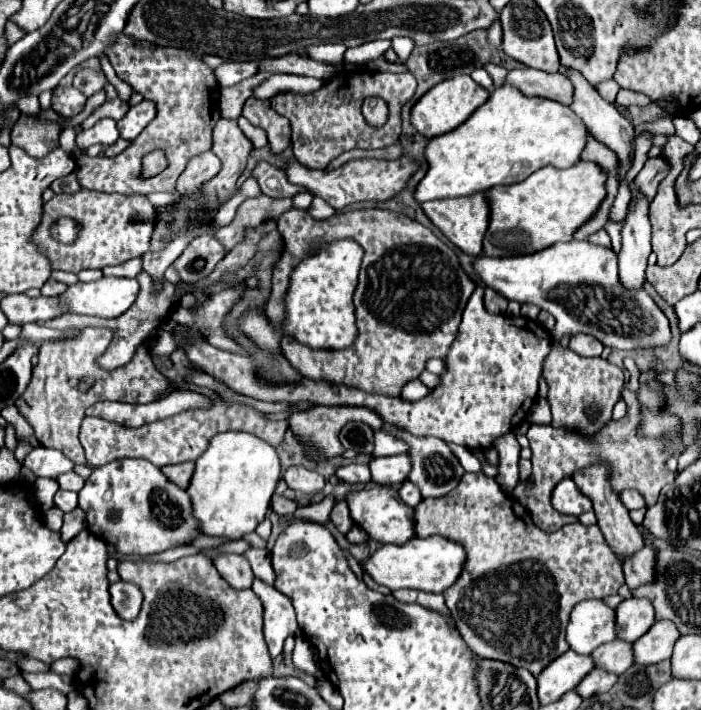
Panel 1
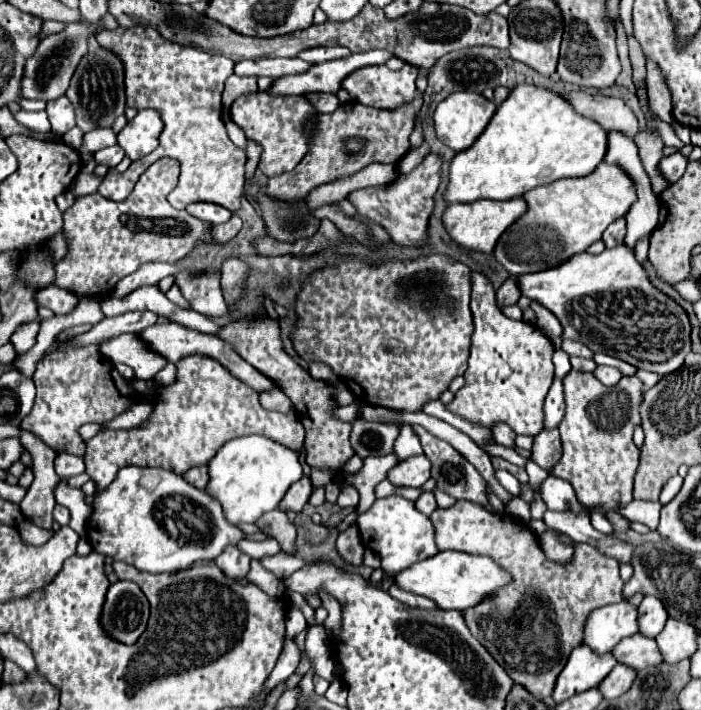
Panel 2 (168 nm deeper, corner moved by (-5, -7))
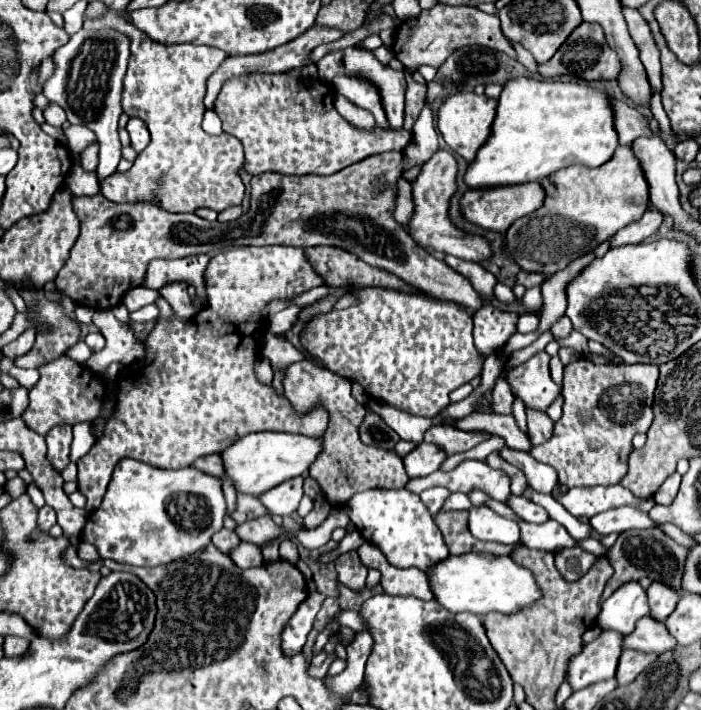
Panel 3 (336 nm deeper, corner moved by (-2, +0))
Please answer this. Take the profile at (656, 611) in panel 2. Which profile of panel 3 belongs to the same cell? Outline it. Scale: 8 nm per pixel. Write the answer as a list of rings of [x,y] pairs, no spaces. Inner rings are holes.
[[[653,582],[647,588],[647,602],[651,608],[651,616],[659,622],[665,622],[665,618],[675,610],[677,600],[679,600],[679,594],[673,588],[667,588],[665,584]]]

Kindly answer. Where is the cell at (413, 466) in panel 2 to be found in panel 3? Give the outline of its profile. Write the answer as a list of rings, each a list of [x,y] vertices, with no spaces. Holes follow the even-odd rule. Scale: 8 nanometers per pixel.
[[[423,442],[403,458],[403,464],[409,478],[421,478],[435,472],[445,458],[447,456],[441,448]]]

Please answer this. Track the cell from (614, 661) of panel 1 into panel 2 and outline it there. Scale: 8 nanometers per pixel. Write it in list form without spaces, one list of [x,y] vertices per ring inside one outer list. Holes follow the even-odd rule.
[[[642,633],[622,639],[612,649],[612,655],[618,659],[618,663],[626,663],[628,667],[634,667],[636,671],[662,663],[662,655],[656,645],[656,639],[644,637]]]

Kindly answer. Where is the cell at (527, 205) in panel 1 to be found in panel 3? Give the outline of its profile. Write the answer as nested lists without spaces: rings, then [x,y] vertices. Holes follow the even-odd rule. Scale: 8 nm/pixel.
[[[619,146],[607,164],[597,168],[587,166],[567,166],[553,176],[539,180],[541,188],[545,190],[545,202],[535,212],[515,220],[509,230],[505,232],[505,250],[515,264],[521,266],[523,272],[539,272],[539,274],[555,274],[563,270],[571,260],[577,256],[595,250],[603,240],[615,236],[617,230],[627,226],[633,220],[639,220],[649,206],[649,190],[647,180],[641,172],[639,162],[635,160],[631,146]]]

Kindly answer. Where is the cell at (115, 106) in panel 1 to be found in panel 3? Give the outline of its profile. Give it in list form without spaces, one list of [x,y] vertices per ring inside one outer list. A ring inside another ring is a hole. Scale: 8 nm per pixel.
[[[69,126],[65,130],[67,136],[67,146],[73,154],[81,154],[91,142],[97,142],[95,132],[91,132],[87,126]]]

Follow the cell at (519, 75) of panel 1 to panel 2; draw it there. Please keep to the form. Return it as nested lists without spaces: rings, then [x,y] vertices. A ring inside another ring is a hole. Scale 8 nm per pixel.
[[[572,91],[566,99],[580,115],[588,115],[606,131],[618,131],[626,137],[634,137],[638,133],[638,119],[622,99],[590,95],[584,91]]]

